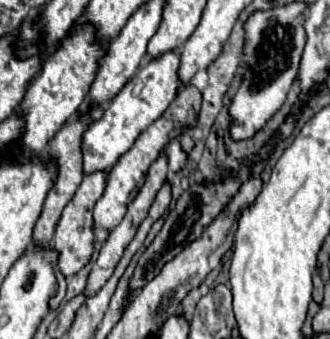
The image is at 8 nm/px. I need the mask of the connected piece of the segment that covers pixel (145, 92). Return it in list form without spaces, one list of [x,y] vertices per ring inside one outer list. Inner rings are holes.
[[[166,51],[160,57],[154,57],[152,61],[144,63],[144,67],[136,71],[136,75],[110,101],[110,105],[106,105],[102,115],[86,129],[82,137],[84,173],[110,169],[120,159],[120,155],[124,155],[134,145],[134,139],[138,139],[138,135],[150,123],[154,123],[162,115],[162,111],[166,111],[166,107],[182,89],[182,81],[178,79],[178,63],[180,55],[176,51]]]

